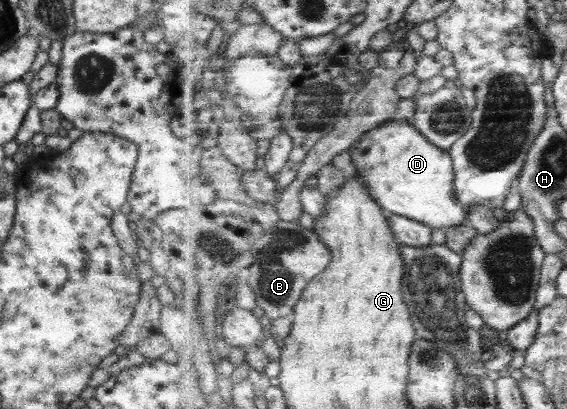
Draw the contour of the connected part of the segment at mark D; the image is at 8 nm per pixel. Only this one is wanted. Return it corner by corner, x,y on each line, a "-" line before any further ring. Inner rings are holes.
398,118
388,120
383,126
363,135
363,139
353,145
348,153
352,160
351,167
357,168
357,174
367,183
375,202
385,212
412,218
421,224
442,230
451,226
461,227
464,220
468,218
466,207
459,202
458,196
455,194
454,159
451,158
448,151
431,143
431,140
427,139
419,128
413,127
409,120

